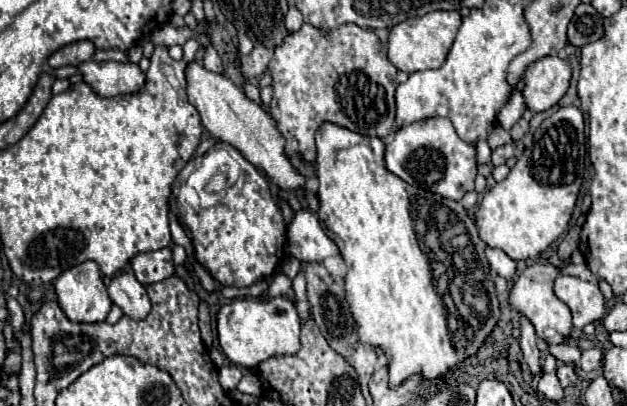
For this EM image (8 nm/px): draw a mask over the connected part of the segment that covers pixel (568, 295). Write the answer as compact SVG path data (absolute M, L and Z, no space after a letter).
M559 276L555 280L555 296L569 306L575 328L583 328L605 316L605 298L593 282L575 276Z

